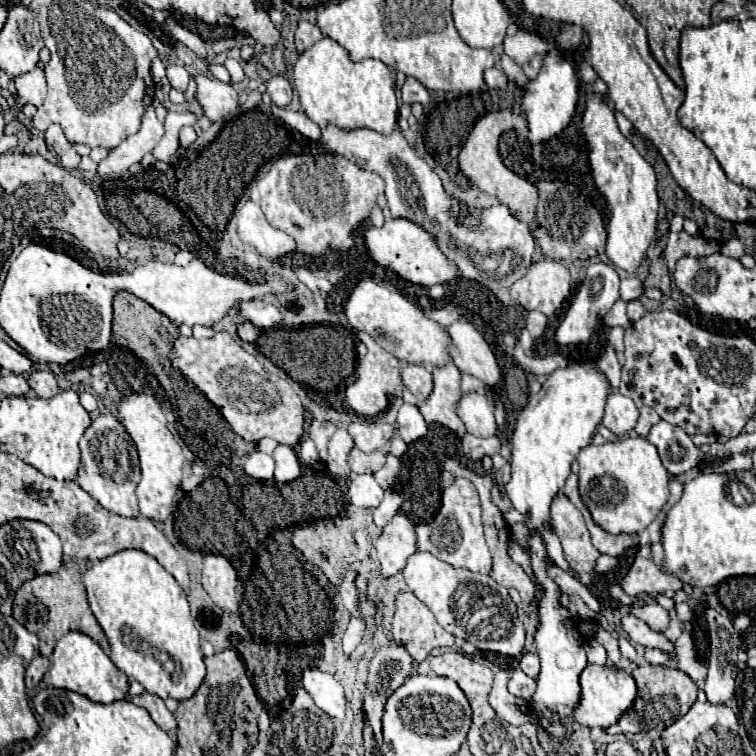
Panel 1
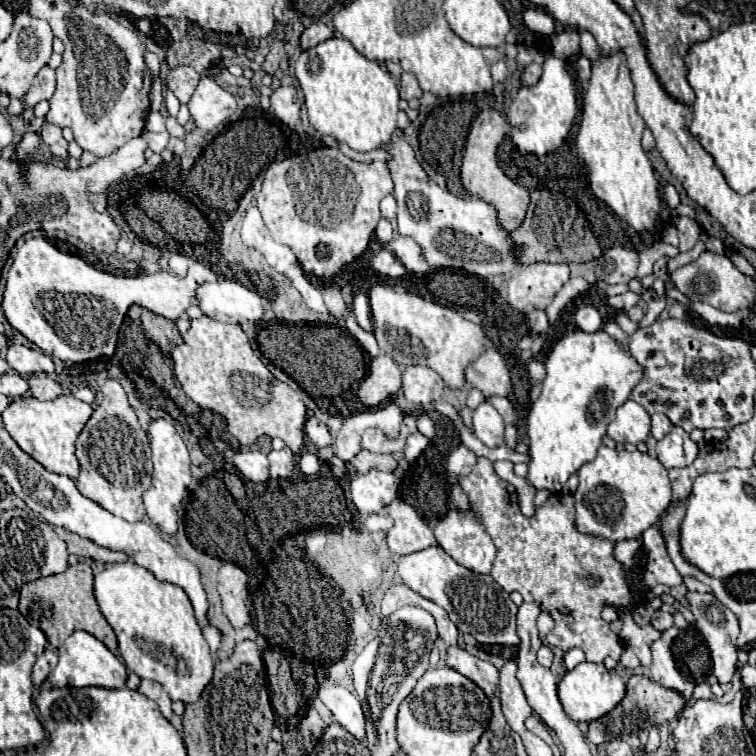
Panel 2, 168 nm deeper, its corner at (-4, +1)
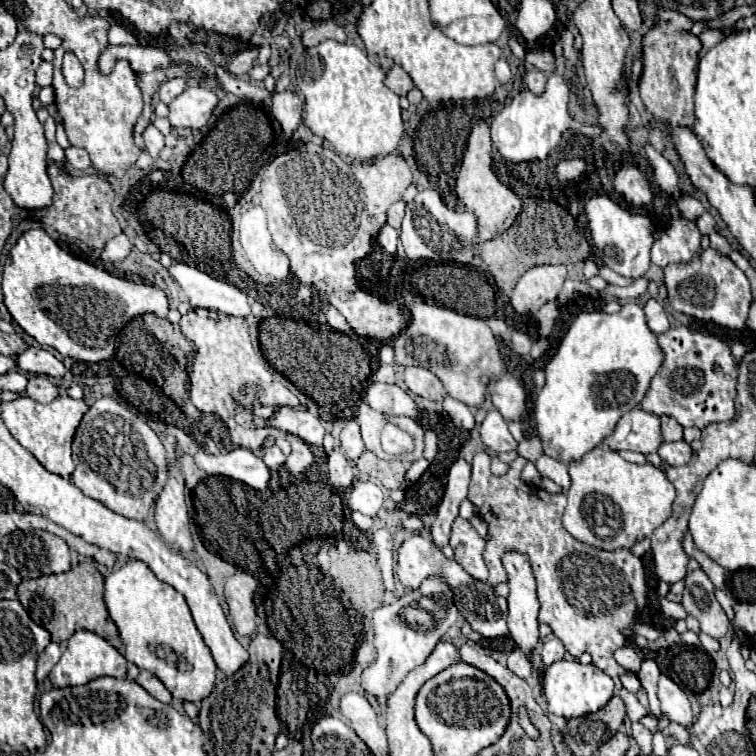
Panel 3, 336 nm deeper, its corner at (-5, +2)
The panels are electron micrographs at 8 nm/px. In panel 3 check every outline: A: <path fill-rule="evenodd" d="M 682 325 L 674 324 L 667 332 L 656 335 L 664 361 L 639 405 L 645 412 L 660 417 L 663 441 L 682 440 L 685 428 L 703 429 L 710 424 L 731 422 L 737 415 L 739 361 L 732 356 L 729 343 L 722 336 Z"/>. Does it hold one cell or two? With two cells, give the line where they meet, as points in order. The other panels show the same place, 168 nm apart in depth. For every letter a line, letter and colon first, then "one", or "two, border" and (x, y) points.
A: two, border (659, 416), (662, 414), (669, 415), (684, 428)

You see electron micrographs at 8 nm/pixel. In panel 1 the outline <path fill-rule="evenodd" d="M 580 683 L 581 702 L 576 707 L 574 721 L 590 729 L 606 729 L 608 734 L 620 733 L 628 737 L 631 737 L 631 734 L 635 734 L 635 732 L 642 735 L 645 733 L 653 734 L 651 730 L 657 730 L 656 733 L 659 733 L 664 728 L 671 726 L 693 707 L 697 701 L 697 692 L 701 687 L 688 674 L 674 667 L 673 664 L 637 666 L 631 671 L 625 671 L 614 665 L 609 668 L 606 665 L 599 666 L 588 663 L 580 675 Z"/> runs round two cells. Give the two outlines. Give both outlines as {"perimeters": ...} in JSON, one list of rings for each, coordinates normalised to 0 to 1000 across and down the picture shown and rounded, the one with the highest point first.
{"perimeters":[[[[778,877],[767,893],[769,929],[762,935],[759,954],[783,964],[802,964],[813,956],[829,939],[836,937],[843,923],[843,905],[835,888],[827,888],[815,881],[808,884]]],[[[890,878],[843,881],[835,885],[835,890],[843,905],[843,923],[836,937],[821,947],[819,955],[802,963],[804,971],[820,970],[835,975],[835,971],[840,971],[840,968],[849,972],[864,971],[861,966],[869,966],[868,970],[872,970],[909,944],[922,927],[922,915],[927,907],[923,907],[910,892],[892,882]]]]}

